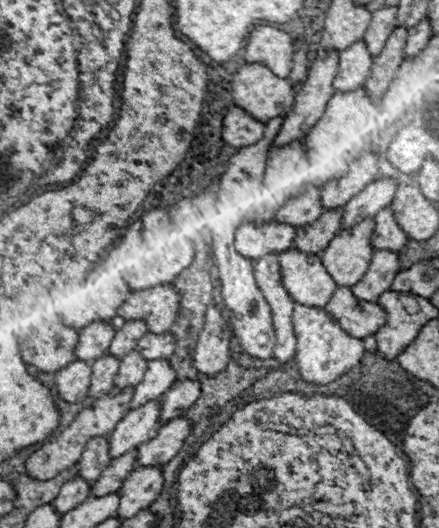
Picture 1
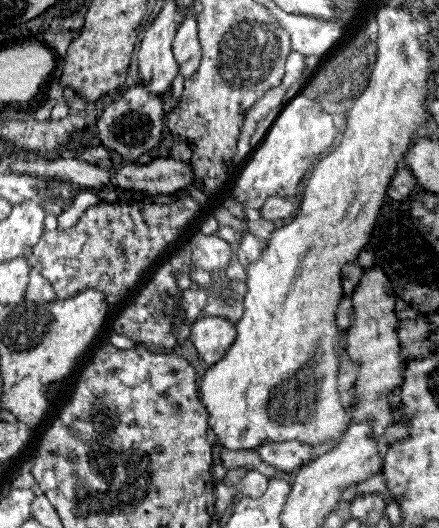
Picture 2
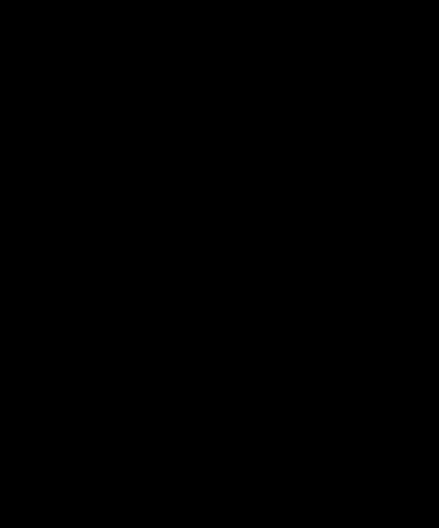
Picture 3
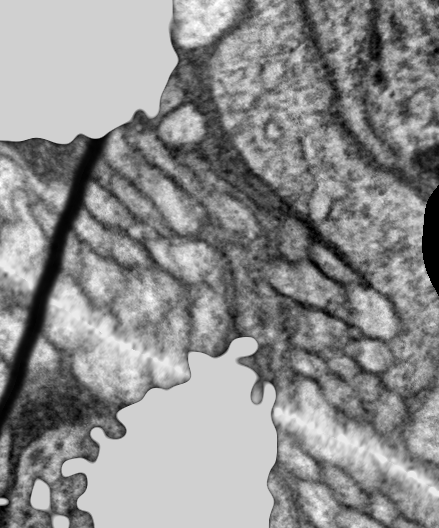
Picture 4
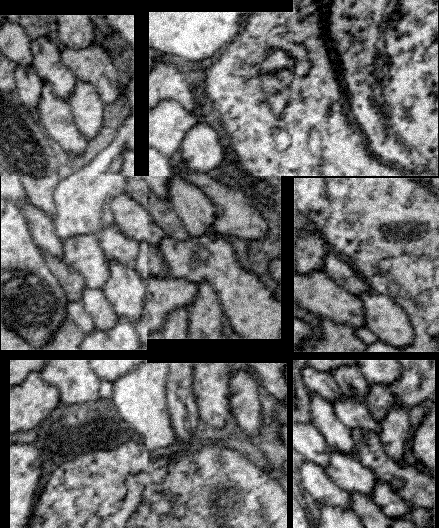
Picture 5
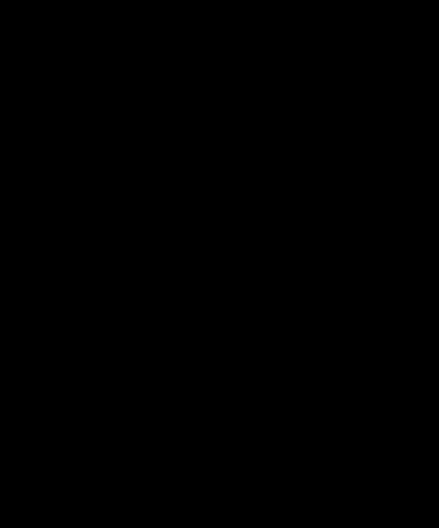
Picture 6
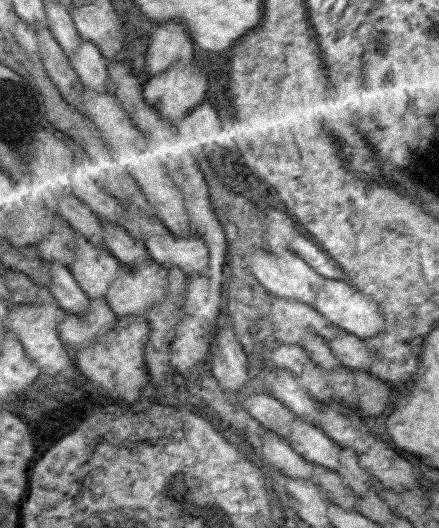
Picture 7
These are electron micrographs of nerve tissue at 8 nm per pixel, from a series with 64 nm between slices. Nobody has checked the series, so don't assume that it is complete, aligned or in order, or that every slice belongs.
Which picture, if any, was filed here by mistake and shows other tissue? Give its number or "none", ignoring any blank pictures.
2

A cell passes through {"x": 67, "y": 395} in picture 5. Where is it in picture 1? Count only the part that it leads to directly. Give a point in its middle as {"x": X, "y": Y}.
{"x": 402, "y": 329}

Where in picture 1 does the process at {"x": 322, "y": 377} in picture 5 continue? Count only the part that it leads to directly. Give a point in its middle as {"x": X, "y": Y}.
{"x": 154, "y": 346}

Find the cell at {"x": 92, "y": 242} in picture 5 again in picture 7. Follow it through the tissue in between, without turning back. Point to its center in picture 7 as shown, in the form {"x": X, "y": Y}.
{"x": 58, "y": 245}

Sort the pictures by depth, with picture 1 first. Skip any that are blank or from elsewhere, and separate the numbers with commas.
1, 7, 4, 5

